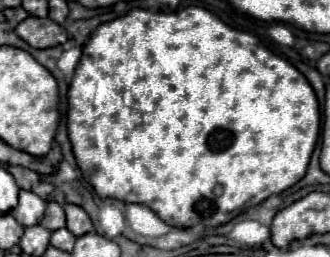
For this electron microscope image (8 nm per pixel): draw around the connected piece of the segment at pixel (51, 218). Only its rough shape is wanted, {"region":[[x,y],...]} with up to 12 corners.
{"region":[[50,201],[42,225],[50,231],[66,227],[62,205]]}

